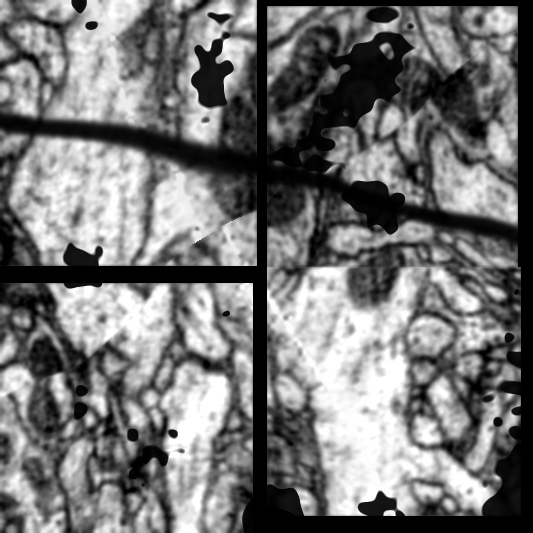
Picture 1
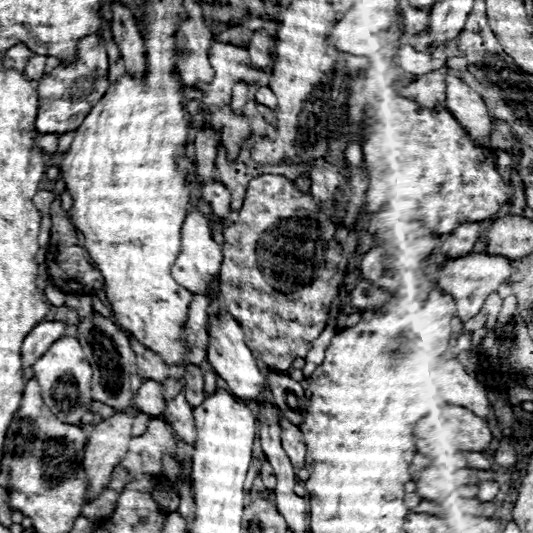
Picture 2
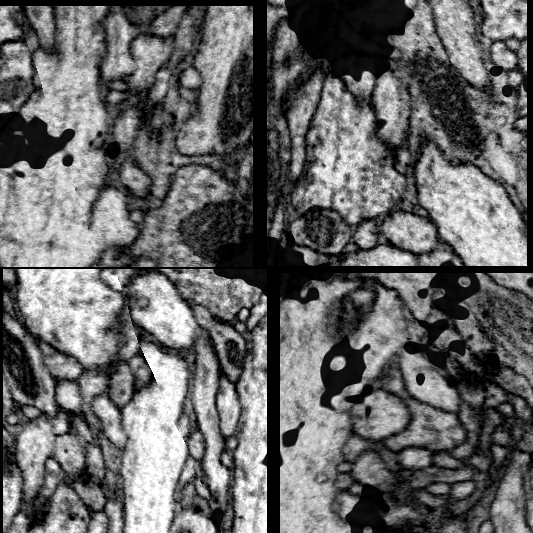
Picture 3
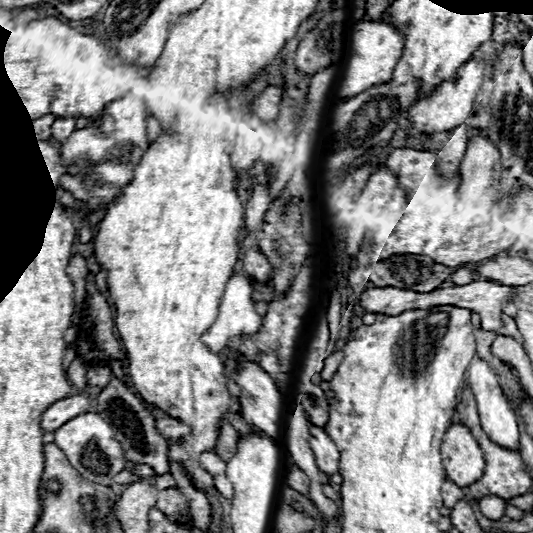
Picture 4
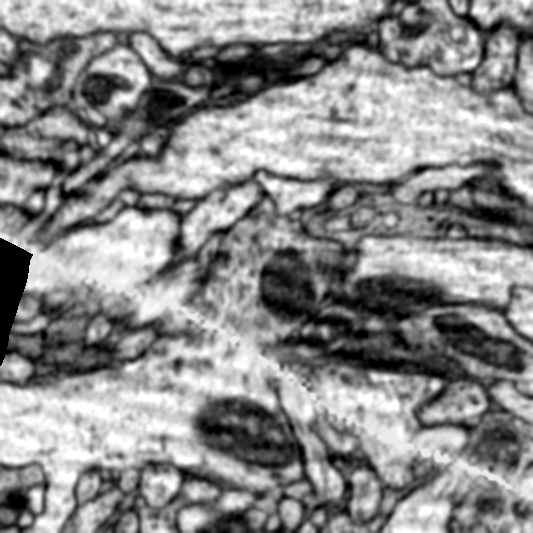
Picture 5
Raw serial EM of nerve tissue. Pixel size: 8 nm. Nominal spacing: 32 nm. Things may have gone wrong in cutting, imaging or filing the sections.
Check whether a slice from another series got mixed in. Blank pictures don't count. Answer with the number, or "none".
none

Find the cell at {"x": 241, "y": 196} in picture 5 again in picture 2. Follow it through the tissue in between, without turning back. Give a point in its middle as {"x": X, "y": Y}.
{"x": 229, "y": 355}

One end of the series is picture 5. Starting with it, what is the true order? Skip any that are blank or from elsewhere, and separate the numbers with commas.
5, 1, 4, 3, 2

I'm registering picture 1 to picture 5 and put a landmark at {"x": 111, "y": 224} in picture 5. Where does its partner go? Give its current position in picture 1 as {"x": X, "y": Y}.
{"x": 168, "y": 419}

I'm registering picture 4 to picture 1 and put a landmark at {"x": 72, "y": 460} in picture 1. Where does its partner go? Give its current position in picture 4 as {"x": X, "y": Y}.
{"x": 130, "y": 503}

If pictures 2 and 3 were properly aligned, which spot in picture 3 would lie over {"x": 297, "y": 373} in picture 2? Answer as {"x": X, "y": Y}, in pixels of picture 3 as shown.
{"x": 242, "y": 324}

